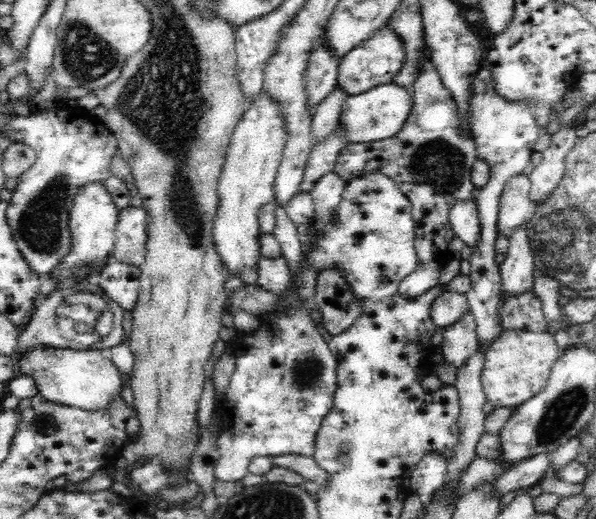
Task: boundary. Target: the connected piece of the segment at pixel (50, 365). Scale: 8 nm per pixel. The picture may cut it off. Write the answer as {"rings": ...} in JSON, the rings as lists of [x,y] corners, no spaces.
{"rings":[[[38,345],[22,355],[20,372],[34,378],[42,398],[54,403],[98,411],[106,409],[116,395],[120,395],[128,376],[122,375],[107,352],[90,347],[88,350],[61,349]]]}

